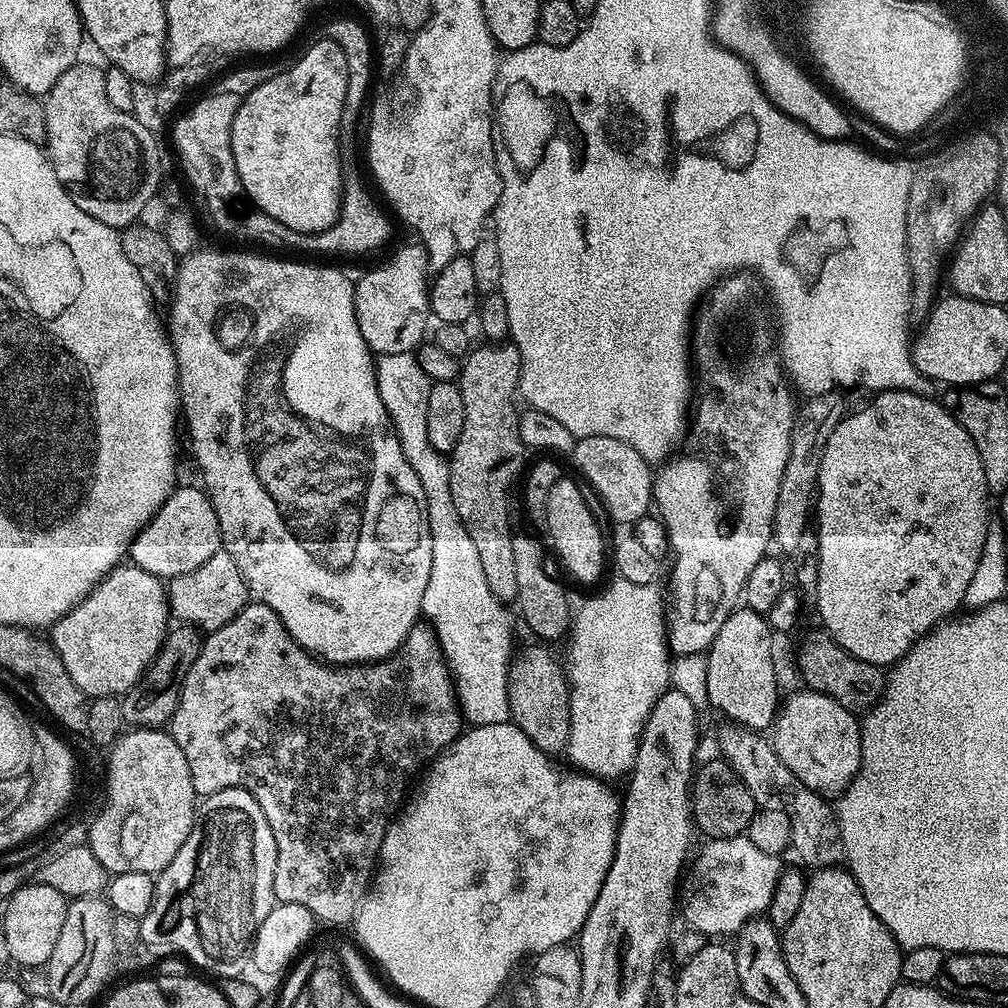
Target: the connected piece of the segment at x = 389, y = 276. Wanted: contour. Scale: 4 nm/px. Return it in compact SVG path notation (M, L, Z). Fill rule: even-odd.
M413 242L398 249L385 264L355 281L354 310L364 341L377 357L415 353L425 343L424 331L430 321L430 269L424 245Z

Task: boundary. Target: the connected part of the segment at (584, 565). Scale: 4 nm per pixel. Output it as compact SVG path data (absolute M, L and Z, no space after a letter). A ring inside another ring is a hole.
M568 478L554 482L554 490L550 490L550 498L546 506L546 531L552 539L552 548L564 568L580 584L592 584L606 568L606 540L604 532L584 497L585 489Z

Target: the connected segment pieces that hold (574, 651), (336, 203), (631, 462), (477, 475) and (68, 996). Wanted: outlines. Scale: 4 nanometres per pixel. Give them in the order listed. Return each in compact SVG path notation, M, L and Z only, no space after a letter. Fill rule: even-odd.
M619 578L613 579L613 584L609 588L601 590L597 596L592 596L580 609L575 609L574 619L570 624L570 637L572 641L568 644L568 660L566 659L566 675L568 677L568 697L570 698L570 738L566 749L566 756L573 760L575 767L579 771L595 776L597 780L605 782L616 782L621 778L627 777L631 773L638 746L640 745L640 735L644 729L644 724L648 720L650 710L654 710L654 702L663 692L670 688L670 649L668 647L668 637L666 635L666 596L659 583L637 586L634 582L626 582Z
M321 38L317 44L310 45L301 54L300 60L294 61L285 72L284 69L277 71L274 78L247 93L238 106L238 114L234 114L232 153L245 197L259 211L282 222L282 226L290 226L290 230L295 232L321 232L340 217L342 147L336 141L336 132L340 128L347 85L348 63L346 54L342 54L342 46Z
M581 436L571 450L570 459L576 463L577 470L588 479L587 487L596 491L597 498L604 503L604 508L614 523L635 526L641 518L649 515L654 504L654 468L646 458L642 458L642 454L638 454L638 450L634 450L634 446L618 442L618 438Z
M484 342L481 348L473 347L463 361L458 379L462 406L466 406L466 418L462 422L462 438L458 438L458 446L450 454L450 494L454 498L454 506L458 510L458 518L462 518L462 526L466 526L466 534L474 538L474 547L478 549L478 558L482 558L482 574L490 586L490 594L502 602L516 600L518 594L518 574L516 573L516 555L512 538L514 533L507 526L508 491L512 483L521 475L525 467L526 449L520 441L520 417L518 404L518 385L520 383L520 355L515 344L511 342Z
M100 894L78 896L69 903L66 922L62 922L58 946L54 946L54 954L50 954L46 965L46 973L48 972L46 992L57 1005L84 1004L105 991L104 983L108 980L112 959L117 955L112 933L113 915L107 899Z

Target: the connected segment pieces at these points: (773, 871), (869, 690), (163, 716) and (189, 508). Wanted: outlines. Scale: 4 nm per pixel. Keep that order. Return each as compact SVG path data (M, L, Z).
M745 834L743 836L731 836L721 840L708 840L705 848L695 856L682 880L682 887L678 892L678 908L684 911L684 920L693 932L701 932L706 938L735 937L745 928L749 922L763 917L767 913L770 902L774 898L774 890L778 886L778 878L782 871L780 856L765 854L758 850L754 842Z
M823 630L812 632L800 644L800 653L796 656L796 664L800 667L800 676L805 680L807 687L813 692L821 692L834 702L853 714L863 714L873 708L880 695L884 692L886 683L885 673L876 664L862 662L854 658L833 636Z
M180 624L173 627L164 638L164 645L152 660L152 665L144 671L144 676L129 692L125 692L120 704L124 715L123 723L132 728L163 729L169 723L178 706L180 687L194 666L194 658L198 658L202 636L191 624Z
M177 487L168 495L164 504L152 513L147 524L132 539L130 545L131 563L155 576L171 578L182 574L190 574L190 570L198 570L198 566L202 566L202 562L214 558L214 554L221 551L218 514L214 514L214 506L209 502L207 492L199 487L196 488Z

